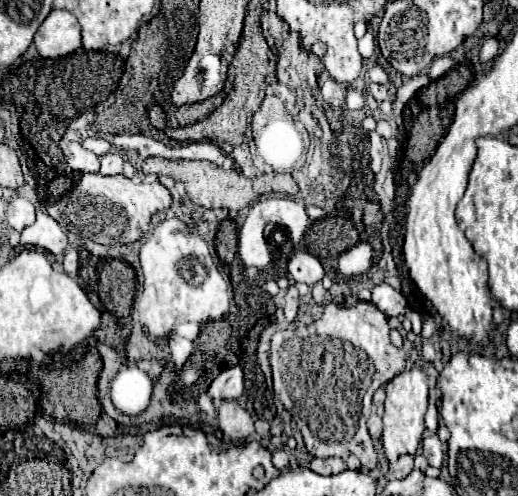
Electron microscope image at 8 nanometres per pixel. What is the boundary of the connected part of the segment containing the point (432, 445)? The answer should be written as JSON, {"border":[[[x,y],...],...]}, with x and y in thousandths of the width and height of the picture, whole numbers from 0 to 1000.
{"border":[[[822,873],[819,877],[819,885],[815,885],[815,917],[826,925],[826,933],[834,942],[853,942],[857,909],[853,909],[853,893],[849,893],[842,873]]]}

